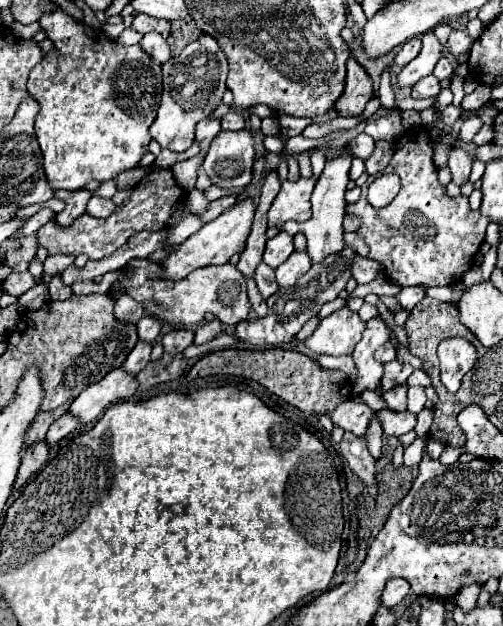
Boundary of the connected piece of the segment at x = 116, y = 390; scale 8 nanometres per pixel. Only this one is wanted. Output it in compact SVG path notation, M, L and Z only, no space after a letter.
M121 368L111 370L101 382L83 390L81 396L77 396L77 400L69 408L69 412L77 414L81 418L81 424L89 424L95 418L99 418L111 404L131 398L137 386L139 384L133 378L133 374Z

